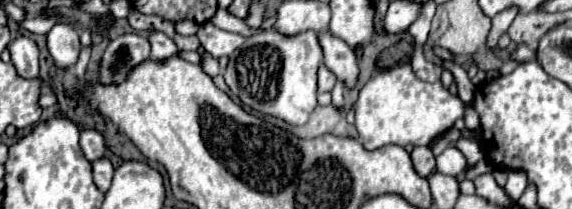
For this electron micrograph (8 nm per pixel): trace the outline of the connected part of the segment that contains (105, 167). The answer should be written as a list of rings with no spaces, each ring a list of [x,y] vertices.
[[[107,158],[93,162],[93,180],[101,192],[109,190],[109,184],[113,180],[113,172],[115,172],[115,168]]]

